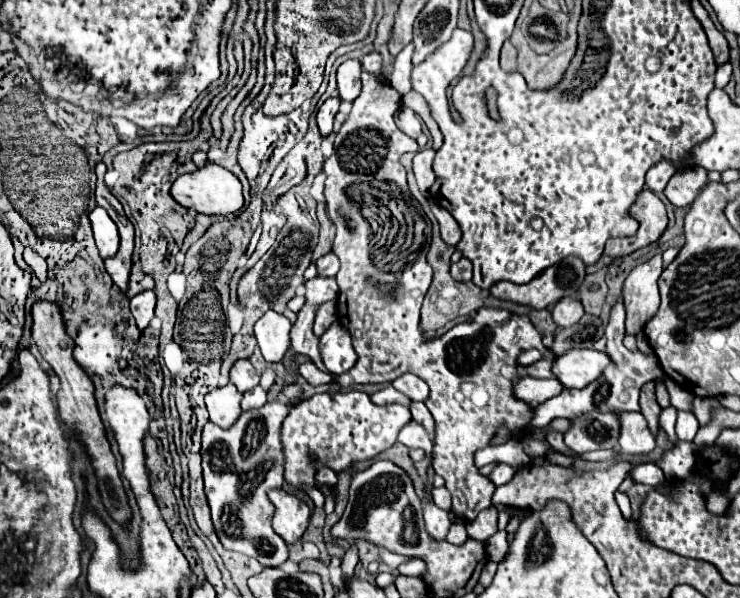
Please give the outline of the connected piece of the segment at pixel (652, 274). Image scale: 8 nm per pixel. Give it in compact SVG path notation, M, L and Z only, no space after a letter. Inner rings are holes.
M661 254L653 256L649 262L635 266L623 284L623 304L625 304L625 328L627 334L639 334L645 324L657 314L659 308L659 288L657 280L663 272Z

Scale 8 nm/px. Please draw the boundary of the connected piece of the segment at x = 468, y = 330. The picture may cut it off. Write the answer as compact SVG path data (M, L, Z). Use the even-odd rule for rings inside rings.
M363 72L361 74L361 82L363 82L363 90L361 90L361 94L355 98L355 102L353 102L353 110L349 112L349 116L347 116L347 120L343 122L343 126L341 126L341 130L337 132L337 136L335 136L335 152L325 160L325 168L323 168L323 172L325 172L325 198L327 198L327 214L329 214L329 218L333 220L333 224L337 226L337 234L335 234L335 242L333 242L333 252L337 254L337 258L341 260L341 268L339 268L339 272L337 272L337 284L339 284L339 298L337 298L337 310L339 310L339 322L349 330L349 334L351 334L351 338L353 338L353 348L355 348L355 352L357 352L357 362L355 362L355 366L349 370L349 372L345 372L345 374L341 374L341 386L345 388L345 386L349 386L349 384L369 384L369 382L393 382L395 378L399 378L401 374L405 374L405 372L411 372L411 374L417 374L419 378L423 378L427 384L429 384L429 388L431 388L431 392L429 392L429 398L425 400L425 406L429 408L429 412L433 414L433 418L435 418L435 428L437 428L437 436L435 436L435 448L433 448L433 466L435 466L435 472L441 476L441 478L445 478L445 488L451 492L451 496L453 496L453 506L451 506L451 510L457 514L457 516L461 516L463 520L475 520L477 518L477 514L483 510L483 508L487 508L487 506L491 506L491 494L495 492L495 484L489 480L489 476L483 476L481 472L479 472L479 468L475 466L475 452L479 450L479 448L487 448L489 444L491 444L491 440L495 438L495 434L497 434L497 430L499 428L509 428L509 432L511 434L521 434L521 436L535 436L535 438L539 438L541 442L545 442L547 444L547 432L551 432L551 430L557 430L557 432L567 432L569 428L571 428L571 420L563 420L563 418L555 418L551 424L547 424L545 428L535 428L533 430L533 426L531 426L531 420L533 420L533 406L531 404L527 404L527 402L523 402L523 400L519 400L515 394L513 394L513 386L515 386L515 382L521 378L521 376L531 376L531 378L553 378L555 374L553 374L553 364L555 364L555 354L551 352L551 350L547 350L547 346L541 342L541 334L535 330L535 326L529 322L529 318L519 318L519 316L513 316L513 314L509 314L509 312L505 312L505 310L495 310L495 308L479 308L479 312L475 314L475 318L473 320L469 320L469 322L465 322L465 324L459 324L459 326L455 326L455 328L451 328L443 338L437 338L437 340L431 340L431 342L425 342L423 340L423 336L421 336L421 328L419 328L419 308L421 308L421 302L423 302L423 294L427 292L427 288L429 288L429 284L431 284L431 278L433 278L433 270L431 270L431 266L427 264L427 260L425 260L425 254L427 254L427 250L429 250L429 242L431 242L431 226L429 226L429 220L425 218L425 214L423 214L423 220L421 220L421 210L419 210L419 204L413 200L413 196L411 196L411 192L409 192L409 186L407 186L407 180L405 180L405 168L401 166L401 162L399 162L399 158L401 158L401 154L405 154L405 152L417 152L419 150L419 146L417 146L417 142L413 140L413 138L409 138L407 134L403 134L397 126L395 126L395 122L393 122L393 114L399 110L399 106L401 106L401 94L393 88L393 86L389 86L387 82L383 82L381 80L381 76L379 74L369 74L369 72ZM529 348L537 348L539 352L543 352L543 358L539 360L539 362L535 362L535 364L529 364L529 366L521 366L519 362L517 362L517 358L519 358L519 354L523 352L523 350L529 350Z

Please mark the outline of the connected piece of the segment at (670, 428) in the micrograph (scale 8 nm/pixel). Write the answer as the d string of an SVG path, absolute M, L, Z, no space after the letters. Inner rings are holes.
M669 406L668 408L662 409L659 416L660 428L667 433L669 440L673 444L676 444L678 442L678 437L675 432L677 413L677 409L675 409L673 406Z

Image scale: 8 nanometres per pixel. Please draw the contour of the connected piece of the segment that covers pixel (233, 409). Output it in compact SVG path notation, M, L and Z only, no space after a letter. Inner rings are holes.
M227 384L225 388L217 388L205 396L211 422L223 428L231 428L241 416L239 402L241 402L241 394L233 384Z

